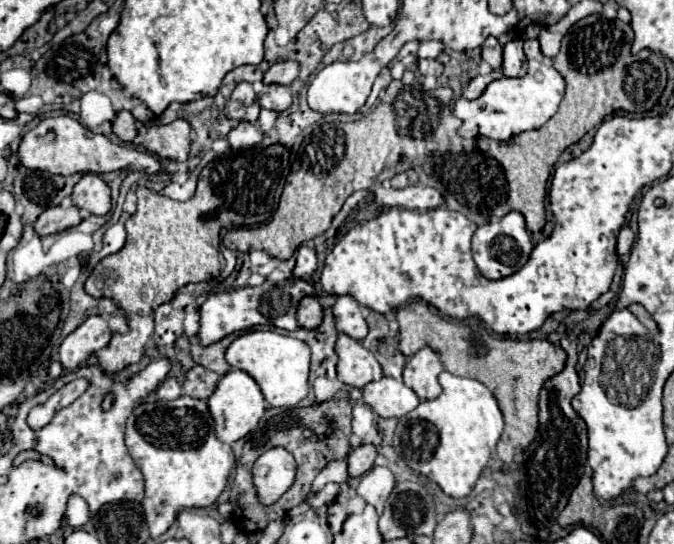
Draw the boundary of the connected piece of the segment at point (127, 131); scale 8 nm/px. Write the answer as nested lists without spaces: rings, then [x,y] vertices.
[[[120,111],[116,115],[116,119],[112,121],[112,127],[114,127],[114,133],[122,139],[122,141],[134,141],[134,137],[138,135],[138,129],[136,129],[136,119],[132,117],[130,111]]]

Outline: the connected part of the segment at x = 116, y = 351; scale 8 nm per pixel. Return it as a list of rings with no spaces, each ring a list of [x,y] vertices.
[[[282,145],[252,147],[252,149],[224,153],[202,169],[196,193],[186,203],[174,201],[174,199],[154,193],[146,187],[136,189],[138,203],[136,203],[136,213],[126,221],[126,233],[128,233],[126,245],[118,253],[104,257],[94,267],[92,275],[86,279],[86,285],[84,285],[88,295],[108,297],[108,299],[116,301],[116,305],[124,311],[124,315],[128,319],[128,327],[130,327],[128,333],[114,333],[110,343],[96,353],[102,369],[116,373],[116,371],[124,369],[126,365],[140,361],[140,357],[144,355],[144,345],[154,333],[156,307],[172,301],[176,291],[180,287],[184,287],[186,283],[208,281],[208,279],[220,275],[218,245],[221,244],[222,227],[252,227],[252,225],[266,223],[272,217],[272,213],[276,211],[276,195],[278,195],[280,179],[284,185],[284,177],[288,175],[288,157],[290,157],[290,153]]]

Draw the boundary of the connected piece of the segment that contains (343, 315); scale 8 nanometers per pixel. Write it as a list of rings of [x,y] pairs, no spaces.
[[[340,295],[336,299],[334,309],[334,319],[336,319],[336,329],[350,335],[352,339],[364,339],[368,333],[368,325],[360,313],[360,305],[354,297],[350,295]]]

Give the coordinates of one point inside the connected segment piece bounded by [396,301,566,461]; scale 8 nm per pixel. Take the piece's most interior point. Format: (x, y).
(469, 351)

